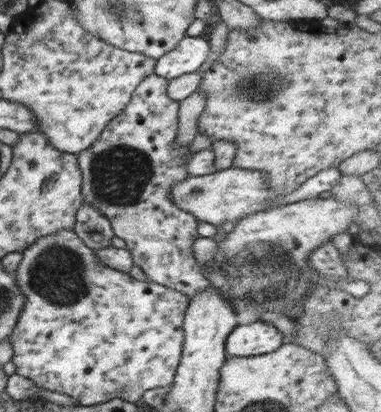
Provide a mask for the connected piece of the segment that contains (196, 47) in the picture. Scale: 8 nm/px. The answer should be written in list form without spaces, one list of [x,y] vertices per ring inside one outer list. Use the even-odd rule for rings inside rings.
[[[186,36],[173,51],[157,59],[155,73],[166,79],[176,79],[185,73],[201,69],[206,58],[213,56],[208,38]]]

